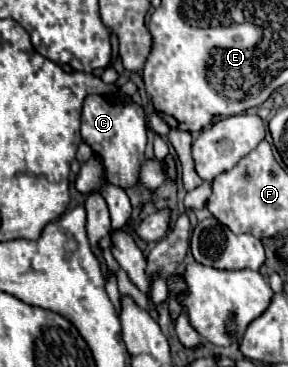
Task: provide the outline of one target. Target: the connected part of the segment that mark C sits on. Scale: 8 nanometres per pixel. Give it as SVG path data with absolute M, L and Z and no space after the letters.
M89 95L83 103L81 115L81 137L105 165L105 179L123 189L137 183L139 167L145 161L145 143L147 143L145 115L137 103L119 105L111 97Z

